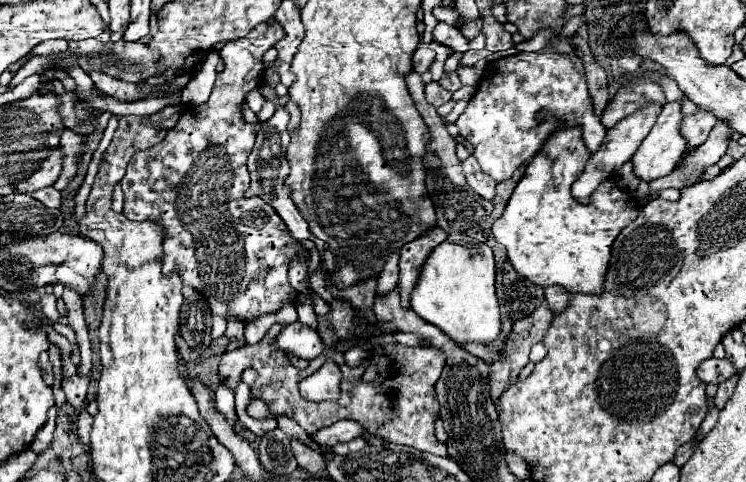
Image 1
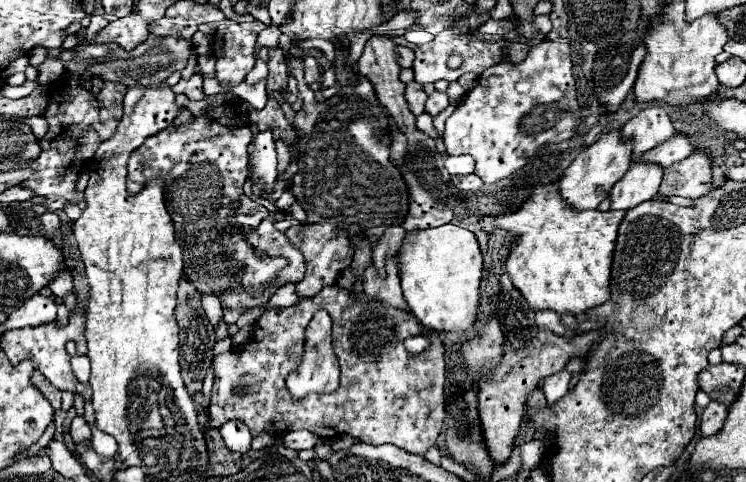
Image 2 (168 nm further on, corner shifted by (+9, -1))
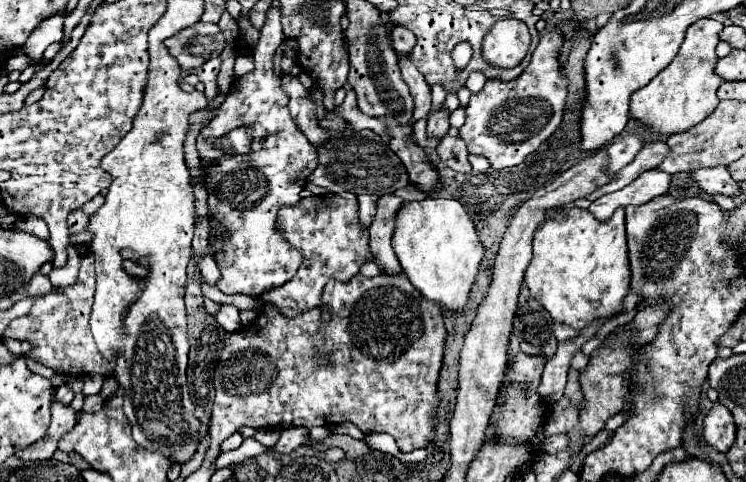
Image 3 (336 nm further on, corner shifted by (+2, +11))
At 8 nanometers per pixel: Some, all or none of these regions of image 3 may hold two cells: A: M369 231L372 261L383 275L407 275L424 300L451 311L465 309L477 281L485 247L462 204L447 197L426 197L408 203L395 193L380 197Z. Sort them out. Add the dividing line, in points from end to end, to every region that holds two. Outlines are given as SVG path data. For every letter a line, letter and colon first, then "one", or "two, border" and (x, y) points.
A: two, border (402, 202), (395, 219), (391, 245), (404, 274)

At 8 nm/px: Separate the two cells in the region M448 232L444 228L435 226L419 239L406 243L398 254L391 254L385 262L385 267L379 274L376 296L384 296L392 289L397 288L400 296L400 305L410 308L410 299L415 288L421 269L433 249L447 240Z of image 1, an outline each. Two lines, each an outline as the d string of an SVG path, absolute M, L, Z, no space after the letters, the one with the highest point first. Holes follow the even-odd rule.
M435 226L433 230L426 232L419 239L406 243L400 251L398 251L398 266L400 270L397 290L400 296L400 305L410 308L410 299L415 288L421 269L425 261L433 252L433 249L447 240L448 232L444 228Z
M391 254L387 258L381 274L376 278L376 296L384 296L389 291L392 291L392 289L395 289L398 285L399 274L398 254Z

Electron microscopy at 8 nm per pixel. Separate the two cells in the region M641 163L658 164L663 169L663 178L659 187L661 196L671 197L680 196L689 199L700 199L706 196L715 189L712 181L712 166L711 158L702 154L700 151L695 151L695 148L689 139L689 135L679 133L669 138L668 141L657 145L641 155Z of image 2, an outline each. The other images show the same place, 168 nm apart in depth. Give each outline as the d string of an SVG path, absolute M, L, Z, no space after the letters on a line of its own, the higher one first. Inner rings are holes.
M679 133L641 155L641 163L658 164L662 169L666 169L672 164L688 158L694 151L695 148L689 135Z
M694 151L688 158L663 169L663 178L659 187L661 196L680 196L700 199L715 189L712 181L711 158Z

